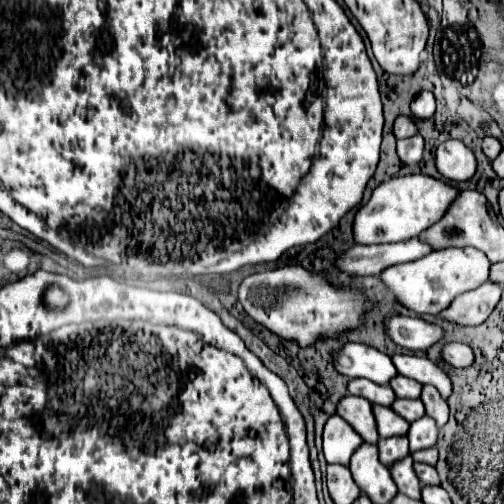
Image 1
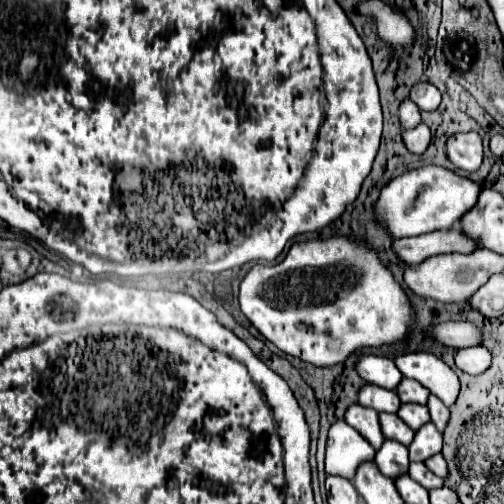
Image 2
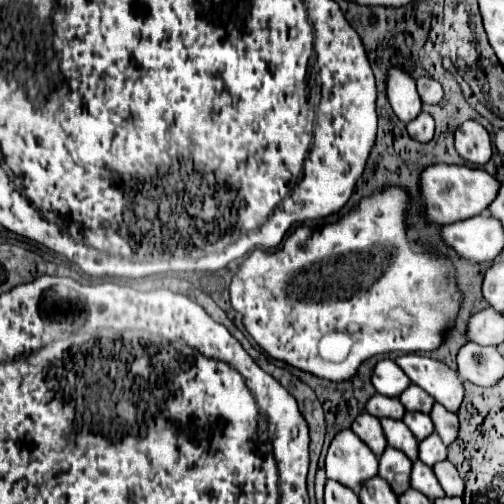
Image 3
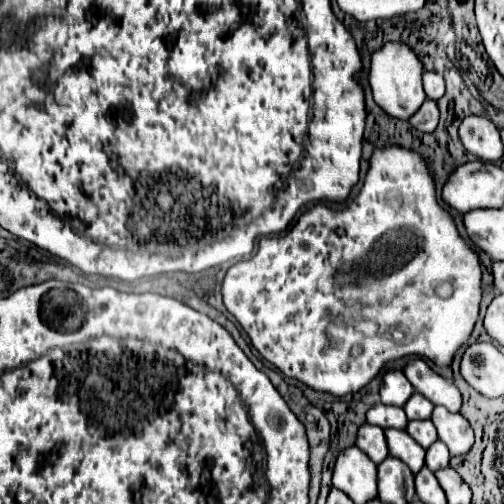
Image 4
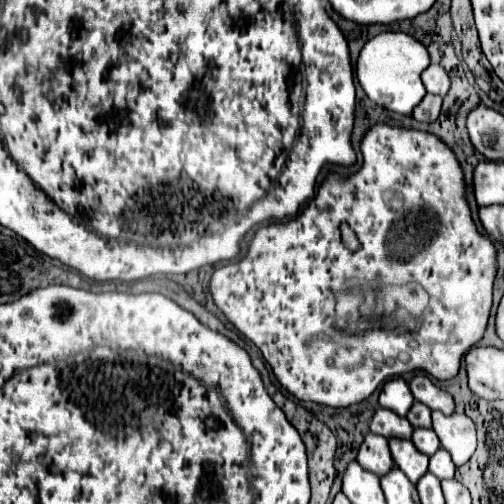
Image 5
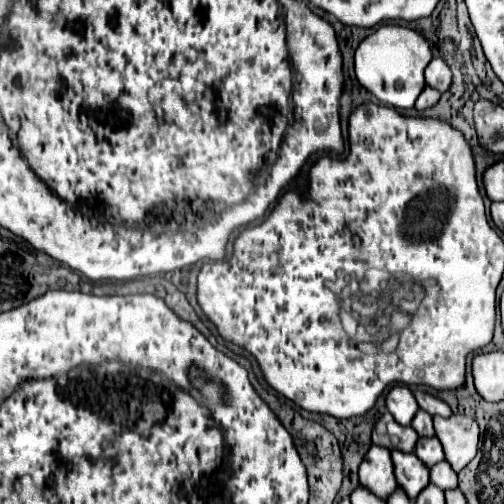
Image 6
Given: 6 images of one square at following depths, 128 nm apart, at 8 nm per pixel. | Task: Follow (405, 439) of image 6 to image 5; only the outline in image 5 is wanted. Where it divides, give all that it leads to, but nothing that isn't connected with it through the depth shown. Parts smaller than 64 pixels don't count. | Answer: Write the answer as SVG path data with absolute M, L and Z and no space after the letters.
M378 408L372 422L370 422L370 430L374 434L384 436L384 438L396 436L396 438L406 438L408 440L414 428L406 418L398 416L396 412L392 412L388 408Z

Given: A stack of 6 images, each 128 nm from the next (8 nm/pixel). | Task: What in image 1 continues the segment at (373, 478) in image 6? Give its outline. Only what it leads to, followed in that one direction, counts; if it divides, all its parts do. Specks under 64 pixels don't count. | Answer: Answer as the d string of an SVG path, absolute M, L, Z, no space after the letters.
M344 396L336 412L362 436L364 442L378 442L378 432L376 432L376 422L372 416L372 404L360 396Z

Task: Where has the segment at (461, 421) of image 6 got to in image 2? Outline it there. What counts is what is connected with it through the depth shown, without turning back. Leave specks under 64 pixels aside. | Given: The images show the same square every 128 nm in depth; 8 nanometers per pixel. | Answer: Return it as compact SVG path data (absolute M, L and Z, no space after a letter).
M430 394L430 398L428 398L428 410L430 410L430 420L436 424L436 428L442 432L444 430L444 426L446 426L446 422L448 422L448 418L450 418L450 410L442 404L442 400L436 400L436 396L432 396Z

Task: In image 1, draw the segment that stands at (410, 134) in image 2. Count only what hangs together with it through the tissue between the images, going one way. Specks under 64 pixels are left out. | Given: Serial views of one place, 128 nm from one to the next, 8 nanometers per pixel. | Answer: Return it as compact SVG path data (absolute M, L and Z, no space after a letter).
M420 134L408 138L408 140L398 140L398 158L406 166L414 166L422 160L424 152L424 140Z

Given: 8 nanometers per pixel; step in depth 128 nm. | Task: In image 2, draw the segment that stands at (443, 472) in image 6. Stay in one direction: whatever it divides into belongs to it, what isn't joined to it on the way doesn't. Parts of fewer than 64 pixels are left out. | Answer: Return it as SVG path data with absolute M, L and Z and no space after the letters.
M426 422L420 430L416 430L410 450L410 462L424 462L426 456L432 456L442 450L442 434L436 430L432 422Z

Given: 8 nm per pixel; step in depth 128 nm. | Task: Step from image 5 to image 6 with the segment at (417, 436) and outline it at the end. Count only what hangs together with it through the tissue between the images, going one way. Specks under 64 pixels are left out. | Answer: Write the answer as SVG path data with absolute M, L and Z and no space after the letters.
M422 436L422 438L418 438L418 444L416 444L414 454L416 454L420 460L424 460L424 464L426 464L428 468L434 466L436 462L444 460L442 444L440 444L440 440L438 440L436 436L432 436L432 438Z

